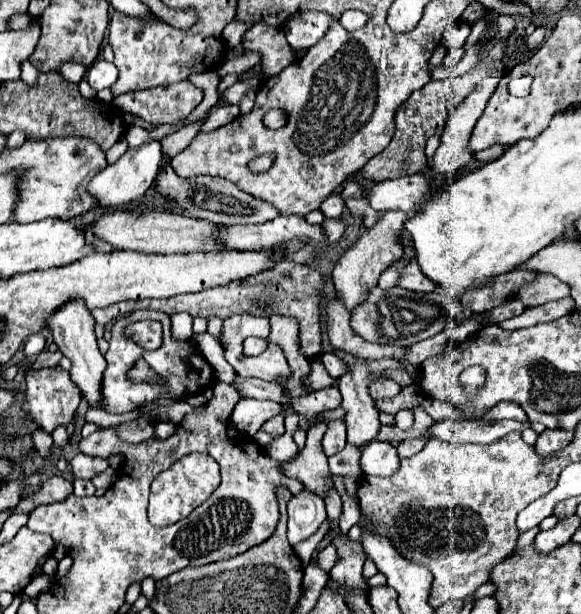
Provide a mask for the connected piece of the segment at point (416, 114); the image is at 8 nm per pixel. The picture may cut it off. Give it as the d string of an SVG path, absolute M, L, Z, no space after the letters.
M483 64L483 66L475 66L469 74L459 76L459 78L431 80L421 90L413 92L413 96L409 96L409 100L405 100L395 112L395 134L391 138L391 144L383 152L375 154L367 162L367 166L359 170L359 176L379 182L379 180L405 176L405 174L423 172L427 166L427 158L425 158L427 138L433 134L441 136L441 130L445 130L445 118L449 118L449 110L453 110L453 106L457 106L457 102L461 102L461 98L465 98L467 94L473 92L477 78L481 78L481 74L487 74L485 68L487 66Z

